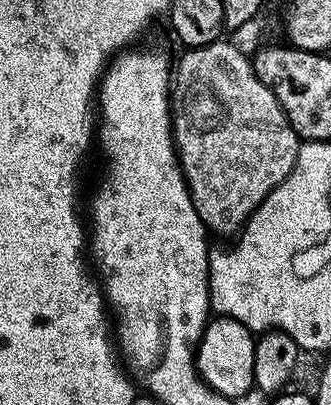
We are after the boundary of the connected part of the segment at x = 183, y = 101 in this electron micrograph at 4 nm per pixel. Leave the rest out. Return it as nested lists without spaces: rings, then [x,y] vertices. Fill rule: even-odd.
[[[217,41],[205,47],[185,50],[174,67],[170,102],[172,130],[180,166],[188,181],[188,191],[213,236],[236,237],[248,226],[248,220],[288,178],[300,160],[302,140],[288,120],[275,91],[259,77],[253,62],[232,43]]]

